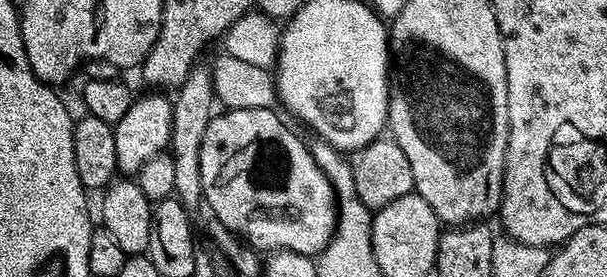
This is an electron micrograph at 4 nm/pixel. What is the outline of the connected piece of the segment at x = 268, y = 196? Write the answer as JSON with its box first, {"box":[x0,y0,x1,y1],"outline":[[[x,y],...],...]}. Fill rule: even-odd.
{"box":[200,108,338,257],"outline":[[[273,108],[269,109],[232,109],[219,112],[208,123],[208,131],[204,131],[204,141],[200,147],[200,183],[202,184],[202,200],[205,208],[210,208],[209,212],[224,227],[228,227],[233,233],[250,242],[259,251],[273,251],[275,249],[287,249],[302,253],[306,257],[314,257],[322,252],[322,249],[330,241],[330,236],[334,233],[334,226],[338,219],[336,208],[336,198],[334,188],[330,186],[330,180],[320,171],[316,163],[313,152],[274,114]]]}

